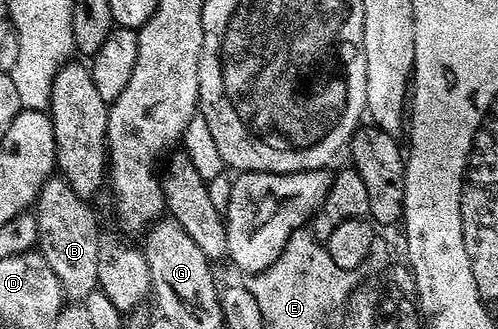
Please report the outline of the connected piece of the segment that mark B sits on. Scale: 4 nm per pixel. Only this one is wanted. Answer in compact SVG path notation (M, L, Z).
M53 175L43 184L35 204L38 220L38 250L46 259L50 270L61 283L64 298L71 303L81 303L98 288L99 249L101 232L94 211L84 198L77 196L66 178Z

